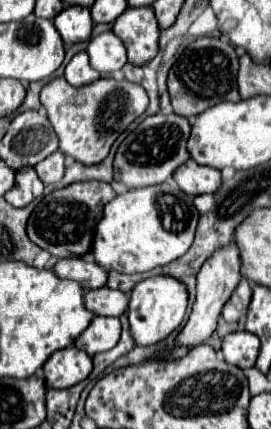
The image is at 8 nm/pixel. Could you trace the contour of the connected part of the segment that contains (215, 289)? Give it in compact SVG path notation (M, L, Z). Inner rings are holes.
M231 243L229 247L217 249L213 253L213 257L207 259L205 265L201 267L201 271L197 275L197 299L193 303L193 311L191 311L189 321L185 323L185 327L175 337L175 347L191 349L191 347L195 347L195 345L199 345L199 343L203 343L211 337L211 333L217 327L221 307L231 297L231 293L235 291L239 281L241 281L241 275L239 275L239 249L235 247L235 243Z

